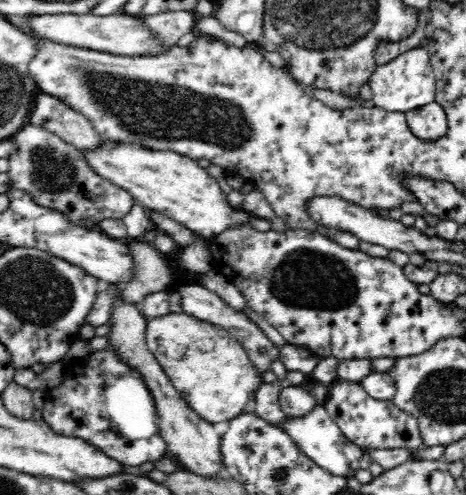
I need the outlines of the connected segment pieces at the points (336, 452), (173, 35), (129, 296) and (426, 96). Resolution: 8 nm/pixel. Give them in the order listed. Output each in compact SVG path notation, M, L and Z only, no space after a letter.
M316 405L304 416L287 417L284 422L276 425L298 445L308 458L334 476L348 477L350 473L360 468L360 458L364 456L365 451L342 434L340 427L330 418L323 406Z
M193 11L162 12L141 17L144 18L144 25L156 35L158 43L162 43L166 49L174 47L182 36L189 34L196 20Z
M130 239L126 244L132 255L136 274L122 286L121 299L137 304L142 311L142 300L148 294L170 291L174 276L166 259L152 244L142 239Z
M417 47L383 66L377 66L369 84L373 92L375 106L388 112L407 113L408 111L426 106L435 100L436 80L432 69L429 53L425 48Z

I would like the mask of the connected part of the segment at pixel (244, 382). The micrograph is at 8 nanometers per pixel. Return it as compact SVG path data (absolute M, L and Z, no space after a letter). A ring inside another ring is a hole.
M184 312L170 313L147 322L148 350L172 380L174 388L202 419L214 424L241 414L250 396L263 383L261 373L249 360L246 349L222 327Z

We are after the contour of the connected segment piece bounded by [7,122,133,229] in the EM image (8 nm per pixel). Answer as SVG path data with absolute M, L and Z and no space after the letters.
M28 122L11 138L17 143L17 150L8 157L9 169L7 174L11 186L27 192L36 204L60 211L68 215L73 223L83 225L89 229L98 225L100 220L122 219L130 212L133 205L133 196L123 188L112 184L109 180L104 180L102 176L93 172L85 163L82 152L53 132Z

